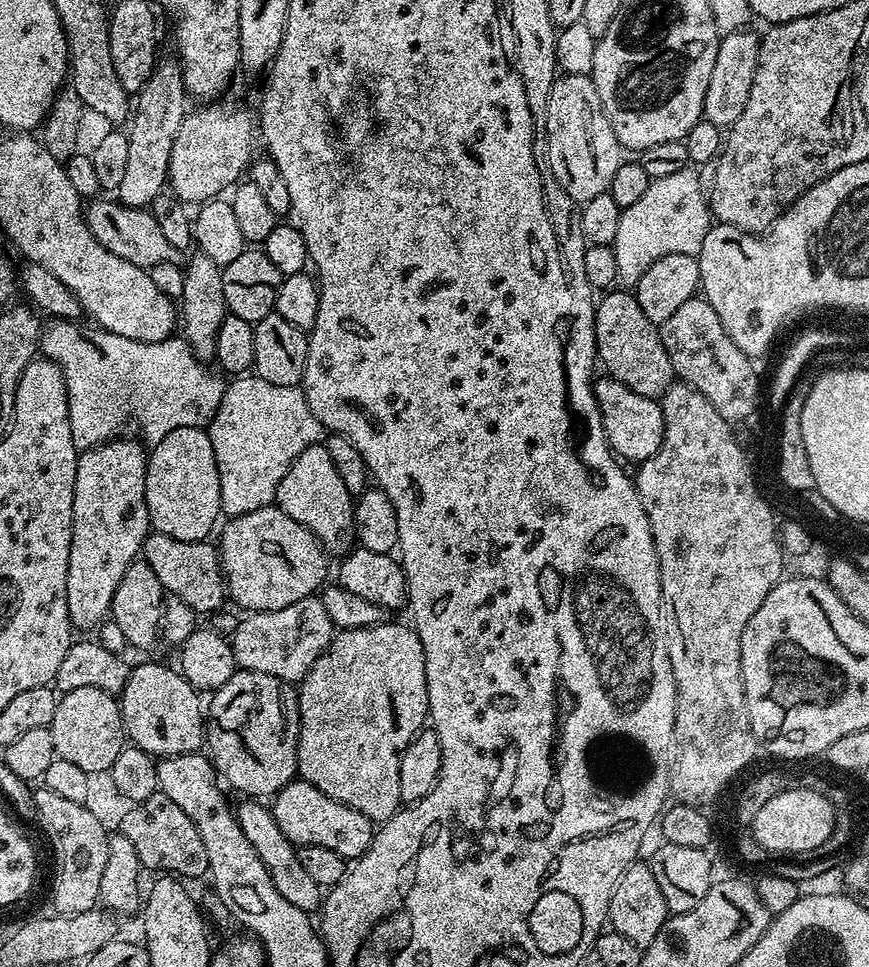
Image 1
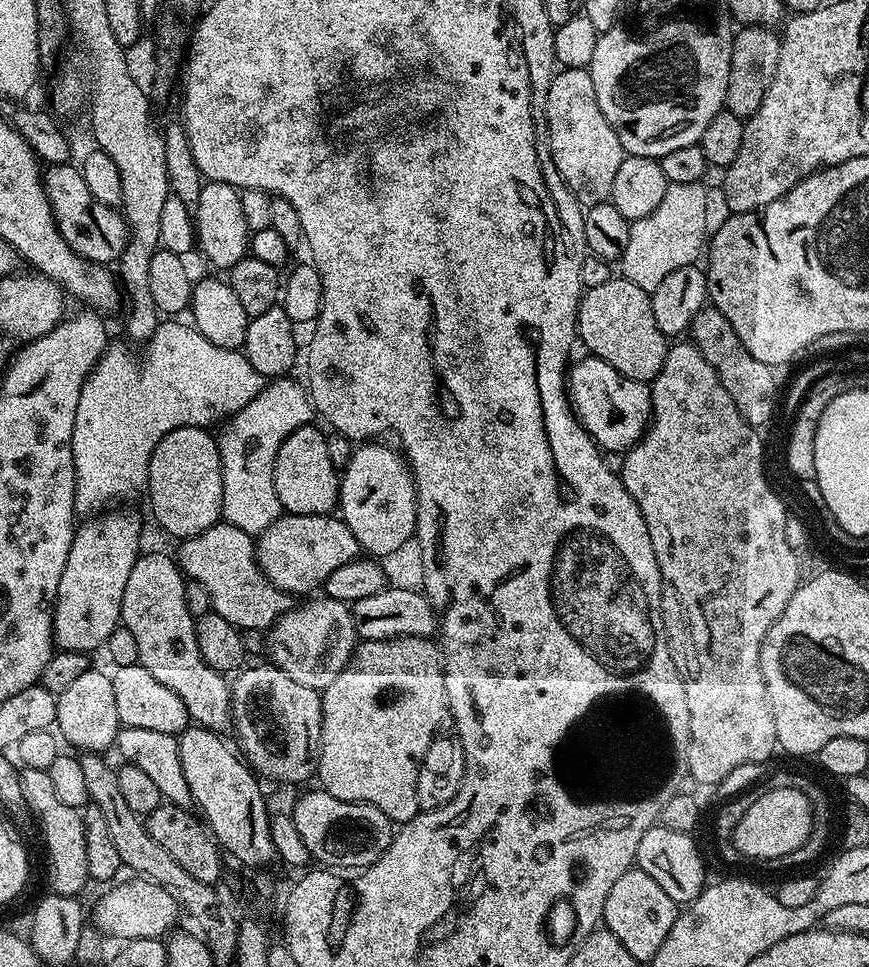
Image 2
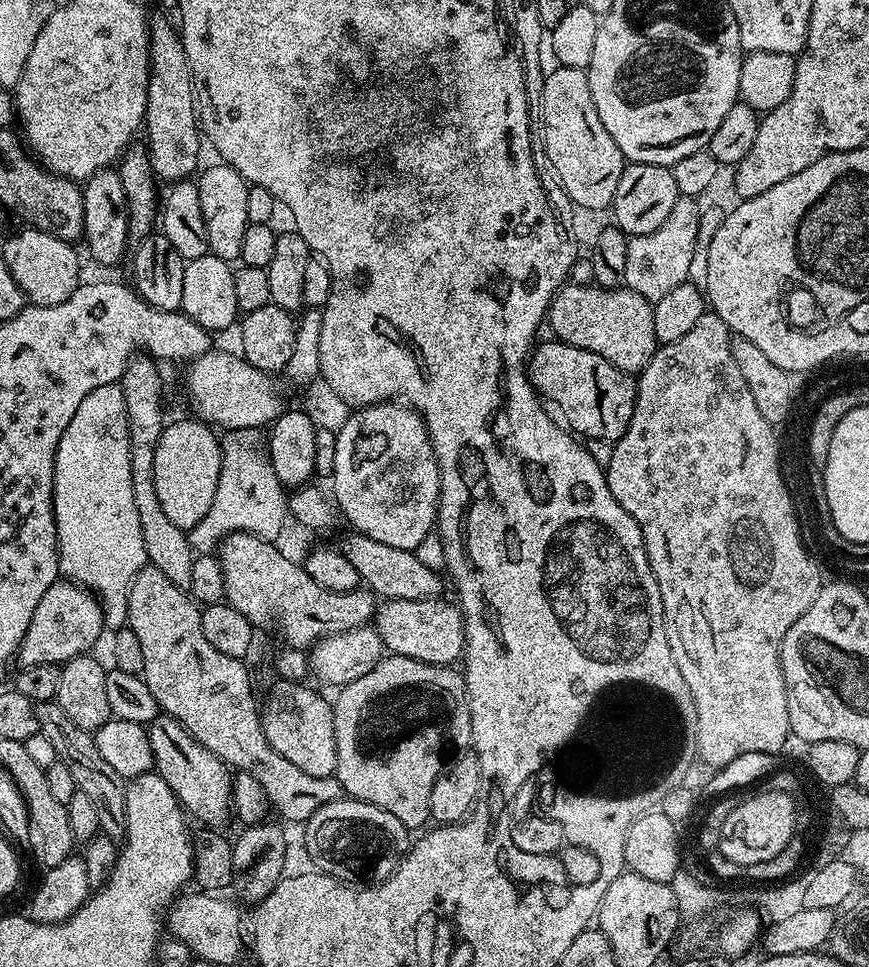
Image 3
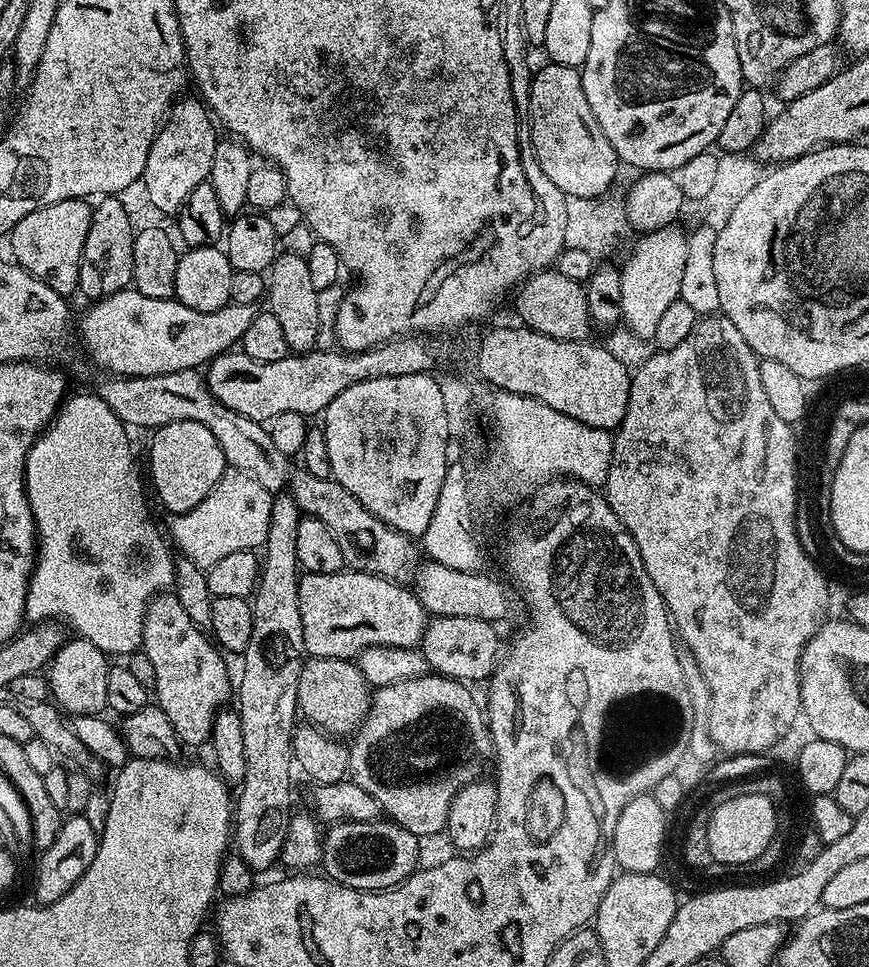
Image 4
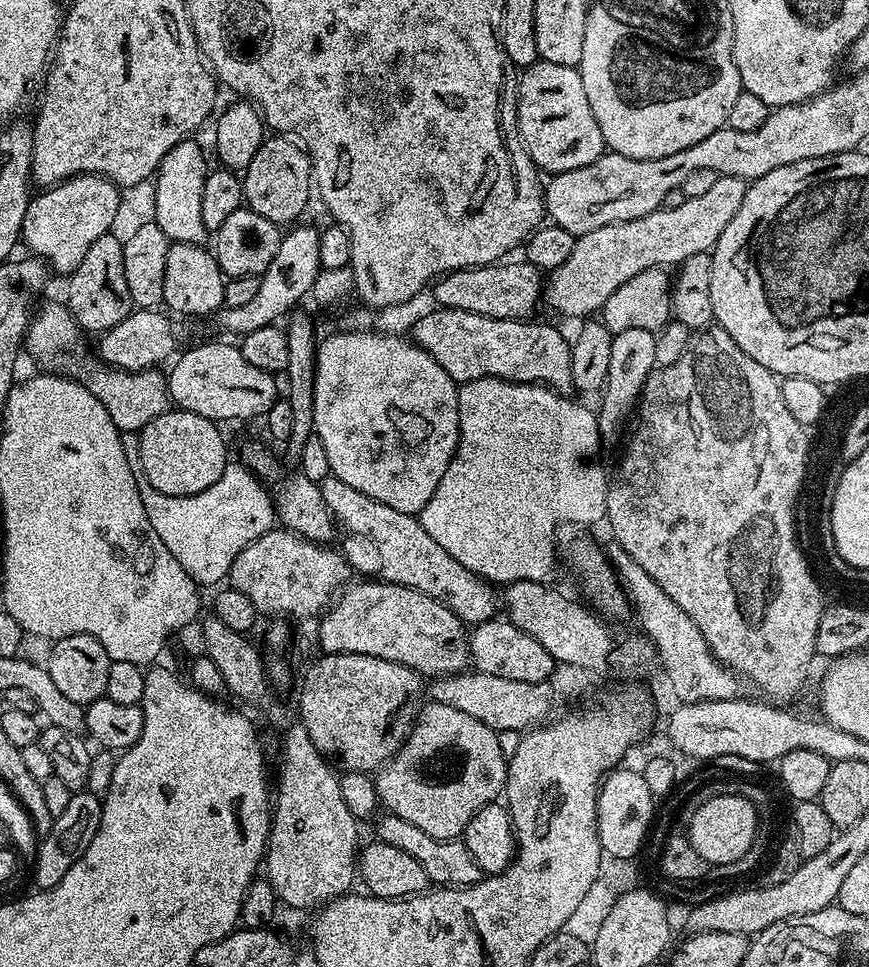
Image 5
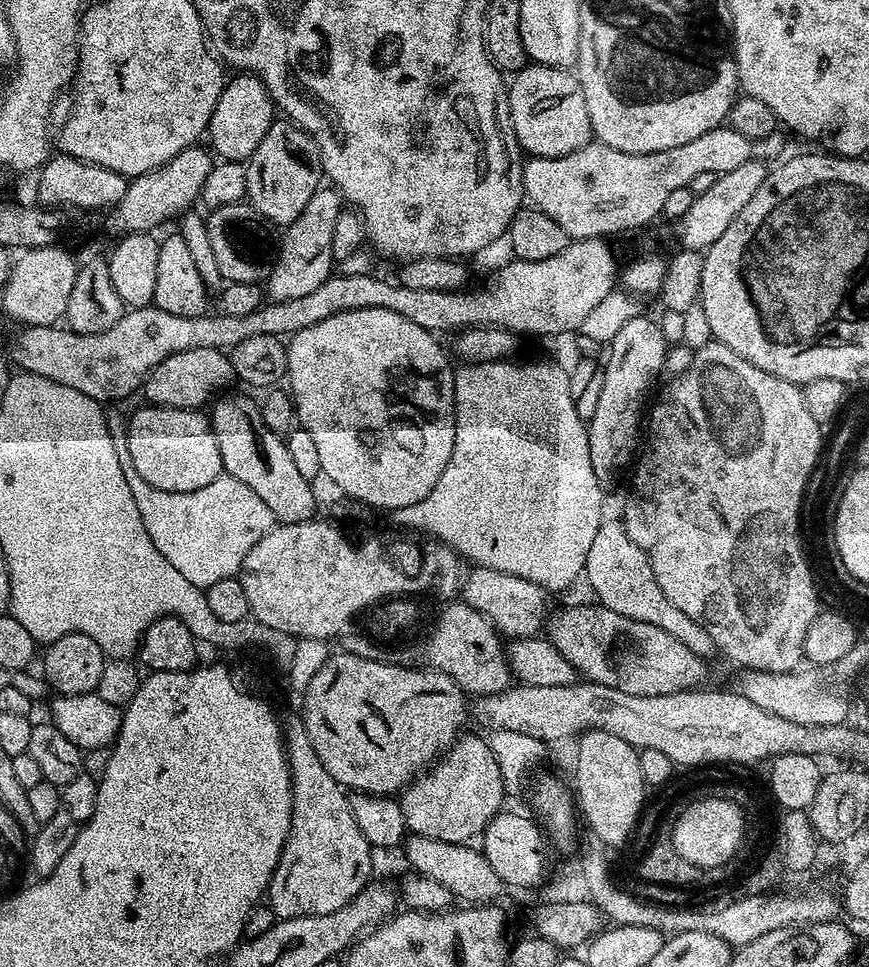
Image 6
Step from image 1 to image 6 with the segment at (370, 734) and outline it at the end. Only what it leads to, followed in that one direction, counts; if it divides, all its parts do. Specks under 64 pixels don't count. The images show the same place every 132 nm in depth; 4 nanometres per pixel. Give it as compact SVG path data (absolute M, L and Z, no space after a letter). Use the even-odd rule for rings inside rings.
M461 735L425 771L399 793L405 825L415 835L438 838L438 842L467 844L483 833L496 813L505 807L506 781L499 769L498 758L483 736Z

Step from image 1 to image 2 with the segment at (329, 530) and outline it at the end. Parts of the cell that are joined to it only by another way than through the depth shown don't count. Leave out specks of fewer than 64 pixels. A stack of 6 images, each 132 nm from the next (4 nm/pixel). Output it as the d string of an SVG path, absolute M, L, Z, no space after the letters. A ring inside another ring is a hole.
M310 423L290 433L274 462L278 502L285 513L294 516L327 516L340 502L340 476L334 462L330 462L328 436L323 427L316 427Z

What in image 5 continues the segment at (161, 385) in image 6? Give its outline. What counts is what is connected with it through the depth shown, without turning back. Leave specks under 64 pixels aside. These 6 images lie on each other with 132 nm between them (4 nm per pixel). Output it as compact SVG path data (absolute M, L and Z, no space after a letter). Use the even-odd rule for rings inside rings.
M212 340L209 344L190 348L181 351L171 365L173 368L166 372L168 398L179 411L193 412L217 422L252 420L268 413L272 403L278 399L277 377L266 370L258 370L258 366L250 366L235 343Z

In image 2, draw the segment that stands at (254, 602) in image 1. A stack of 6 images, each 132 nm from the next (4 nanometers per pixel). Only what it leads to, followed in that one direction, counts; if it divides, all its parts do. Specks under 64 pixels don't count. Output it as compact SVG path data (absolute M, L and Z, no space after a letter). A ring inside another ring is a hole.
M281 514L266 531L255 537L255 542L256 560L264 571L264 577L289 594L315 593L326 582L326 578L330 578L334 570L338 570L338 566L346 566L346 562L357 559L362 552L358 538L354 538L350 526L346 526L344 519L336 514Z

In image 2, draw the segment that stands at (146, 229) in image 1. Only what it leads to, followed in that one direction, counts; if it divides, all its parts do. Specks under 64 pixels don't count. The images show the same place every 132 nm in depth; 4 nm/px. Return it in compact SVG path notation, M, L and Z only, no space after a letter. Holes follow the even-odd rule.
M71 163L47 165L42 172L42 183L66 246L92 264L108 266L119 260L122 250L126 250L128 224L115 207L98 202L98 198L90 194L90 186L86 186L86 178L82 178L79 167Z

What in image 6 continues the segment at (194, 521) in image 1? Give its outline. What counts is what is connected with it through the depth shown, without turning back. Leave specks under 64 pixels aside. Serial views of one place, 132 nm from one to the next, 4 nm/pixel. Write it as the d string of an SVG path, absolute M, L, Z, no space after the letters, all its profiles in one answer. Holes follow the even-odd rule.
M143 407L128 420L128 445L134 470L150 486L167 492L202 490L224 472L222 454L207 415L190 408Z

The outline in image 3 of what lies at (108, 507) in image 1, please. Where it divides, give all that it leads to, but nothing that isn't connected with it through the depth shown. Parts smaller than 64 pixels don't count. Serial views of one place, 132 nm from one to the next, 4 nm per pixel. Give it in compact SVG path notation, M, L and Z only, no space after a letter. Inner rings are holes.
M63 578L57 579L50 586L50 590L42 594L42 602L38 602L34 618L30 618L30 626L26 628L26 634L18 649L19 667L47 664L63 666L76 656L91 653L103 632L106 632L106 625L100 601L79 584Z

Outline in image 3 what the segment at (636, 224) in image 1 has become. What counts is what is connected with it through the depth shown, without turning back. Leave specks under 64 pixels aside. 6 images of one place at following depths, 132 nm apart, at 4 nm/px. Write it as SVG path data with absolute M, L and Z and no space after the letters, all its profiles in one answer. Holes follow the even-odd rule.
M681 198L670 210L666 222L654 230L654 234L642 234L629 239L626 250L626 278L625 285L632 288L642 298L656 301L662 298L674 286L689 283L690 262L694 253L694 244L697 241L698 222L702 211L701 205L695 199Z

